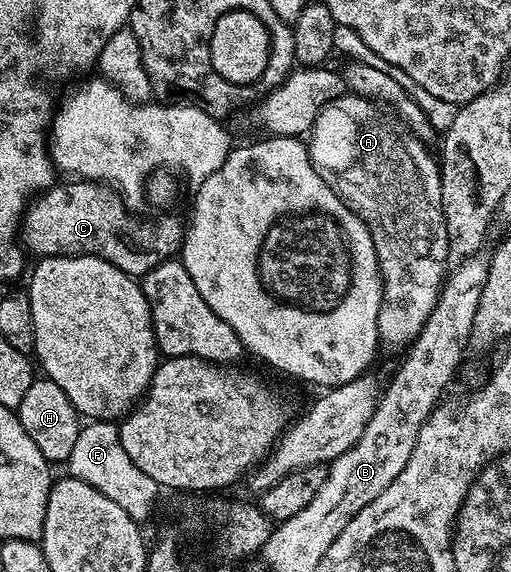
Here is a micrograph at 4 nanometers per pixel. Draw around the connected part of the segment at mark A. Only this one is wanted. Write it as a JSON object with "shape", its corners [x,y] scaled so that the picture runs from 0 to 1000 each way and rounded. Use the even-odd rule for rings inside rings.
{"shape":[[[687,161],[667,164],[626,191],[599,253],[614,301],[622,301],[622,308],[630,308],[630,315],[638,315],[661,344],[710,385],[732,420],[732,441],[744,456],[744,493],[751,498],[751,523],[740,545],[746,600],[753,607],[793,607],[830,570],[861,517],[873,484],[869,462],[879,456],[855,278],[838,271],[830,257],[836,253],[814,241],[773,198],[730,173]]]}

